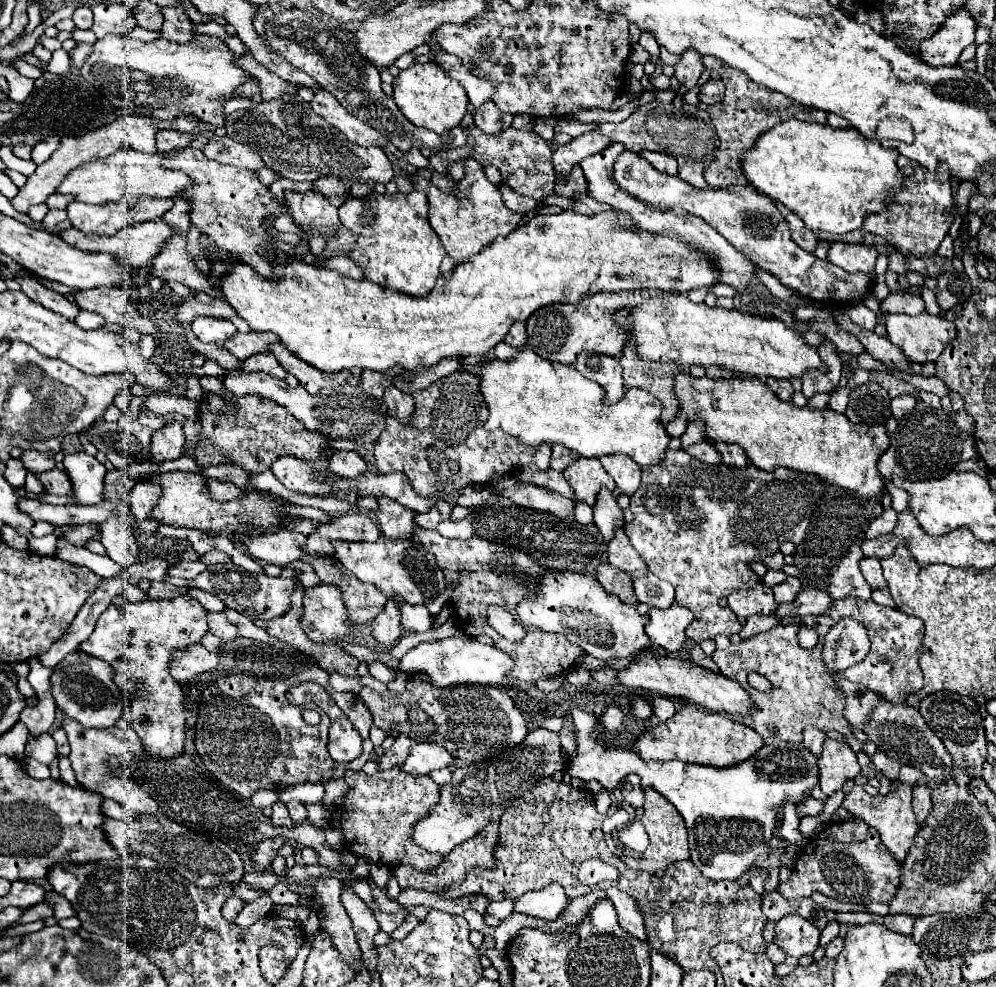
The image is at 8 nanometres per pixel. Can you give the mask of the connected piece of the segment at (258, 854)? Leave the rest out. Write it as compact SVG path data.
M283 837L269 838L256 842L254 846L254 854L252 854L252 862L256 862L256 866L264 868L264 866L270 866L272 860L277 855L279 848L285 843Z

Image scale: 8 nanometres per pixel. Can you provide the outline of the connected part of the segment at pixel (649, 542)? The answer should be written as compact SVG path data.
M668 450L658 466L642 468L642 484L630 500L634 520L624 526L632 546L648 564L648 570L662 580L668 580L676 590L676 604L692 610L694 622L686 636L700 644L702 640L714 640L718 634L734 636L742 630L736 614L724 612L718 600L728 596L736 588L748 588L760 584L760 578L748 568L752 560L760 560L768 554L776 554L778 546L786 540L800 544L810 526L810 518L816 502L824 496L830 484L816 474L796 472L784 466L774 472L764 472L752 464L746 468L726 464L704 464L684 450Z

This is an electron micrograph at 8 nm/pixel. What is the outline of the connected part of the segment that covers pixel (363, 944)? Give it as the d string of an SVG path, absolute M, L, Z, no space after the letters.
M348 886L344 888L342 902L344 902L344 908L346 908L352 924L354 924L354 932L356 932L356 938L358 938L358 944L362 950L364 964L374 964L376 962L374 936L380 932L380 926L378 926L374 912Z

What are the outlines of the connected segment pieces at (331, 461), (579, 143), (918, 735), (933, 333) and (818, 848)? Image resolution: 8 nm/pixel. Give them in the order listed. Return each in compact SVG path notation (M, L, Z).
M334 452L330 458L328 458L328 470L340 478L358 478L360 474L364 474L368 468L368 462L362 460L358 454L354 452Z
M588 132L588 134L576 136L576 138L572 138L570 144L558 146L554 150L554 170L558 174L568 174L586 156L604 150L612 142L614 142L612 138L606 138L600 132Z
M880 700L880 704L870 712L870 722L864 726L864 734L872 740L880 752L898 760L900 764L908 764L918 768L928 778L948 778L952 770L952 758L946 752L942 740L928 728L926 720L914 706L892 704L888 700Z
M922 312L918 316L908 314L884 314L886 336L896 344L912 362L934 362L944 346L956 336L956 328L942 316Z
M864 820L826 824L818 836L802 846L798 856L792 876L778 886L778 892L784 898L822 892L824 896L840 902L890 904L898 890L902 866L892 858L892 854L888 854L888 850L884 850L880 836L876 836L876 830L868 828Z

